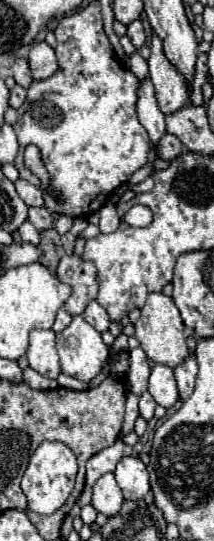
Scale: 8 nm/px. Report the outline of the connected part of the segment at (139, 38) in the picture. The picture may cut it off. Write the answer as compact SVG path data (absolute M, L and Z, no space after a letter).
M134 20L134 22L128 26L128 32L126 32L126 36L132 40L134 48L136 48L136 50L140 50L140 46L144 46L144 42L146 42L146 36L144 36L142 22L140 22L140 20Z

